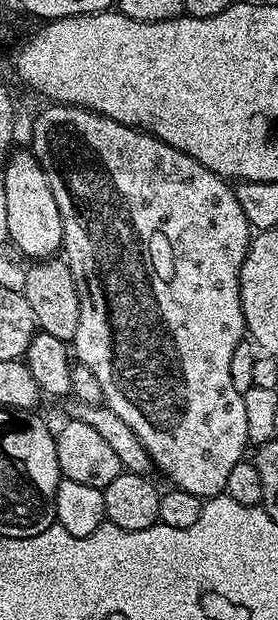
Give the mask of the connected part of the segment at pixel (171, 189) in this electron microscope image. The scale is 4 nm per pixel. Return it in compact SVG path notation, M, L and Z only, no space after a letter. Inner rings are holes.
M46 105L34 119L28 147L40 161L44 174L48 176L48 185L52 185L56 205L60 205L61 254L76 281L80 297L80 321L72 340L72 351L77 362L92 369L96 381L100 381L105 406L114 410L116 417L121 417L124 425L136 433L140 445L144 445L150 455L151 464L157 470L159 467L174 482L171 484L177 490L196 493L203 501L223 494L228 485L228 472L243 462L245 455L242 454L250 443L243 392L232 385L232 352L248 335L244 309L240 305L240 269L250 248L252 228L244 209L240 209L240 201L236 201L234 187L212 169L200 165L198 159L164 142L157 135L129 127L120 121L112 121L106 115L97 115L84 107Z

